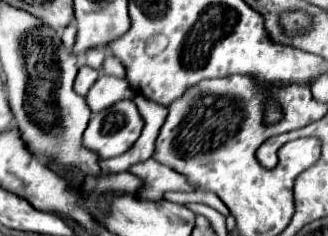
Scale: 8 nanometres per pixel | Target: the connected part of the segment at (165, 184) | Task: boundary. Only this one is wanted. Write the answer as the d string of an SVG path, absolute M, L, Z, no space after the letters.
M147 159L139 165L133 165L129 171L145 183L145 187L137 193L141 199L159 201L163 199L165 191L193 191L193 187L183 175L179 175L171 167L157 163L155 159Z

